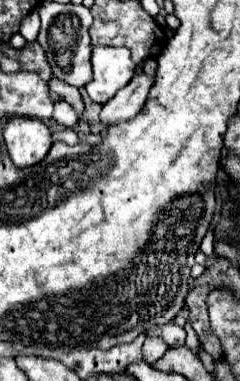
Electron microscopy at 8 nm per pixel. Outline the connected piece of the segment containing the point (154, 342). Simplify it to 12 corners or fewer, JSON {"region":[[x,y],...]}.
{"region":[[147,336],[143,360],[155,364],[169,346],[159,336]]}

